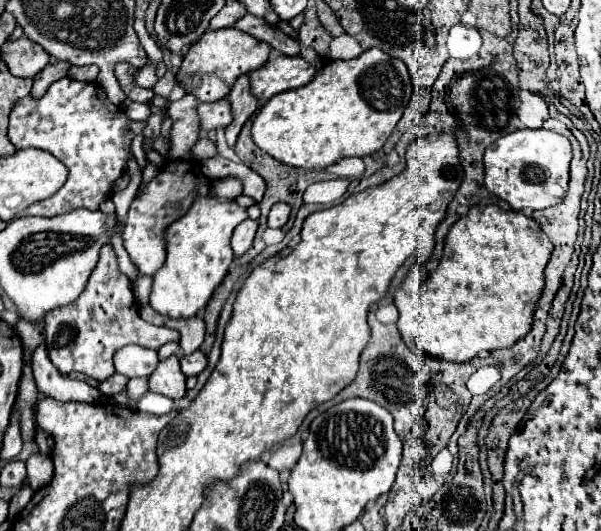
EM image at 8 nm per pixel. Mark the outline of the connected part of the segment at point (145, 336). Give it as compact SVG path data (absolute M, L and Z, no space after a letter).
M103 245L99 261L91 271L85 291L69 305L57 307L45 315L45 345L51 363L61 375L81 371L97 381L105 381L115 373L113 355L117 349L139 343L141 347L159 349L169 341L179 341L179 333L169 327L157 327L139 317L133 309L135 297L129 279L117 267L117 255L111 245Z

